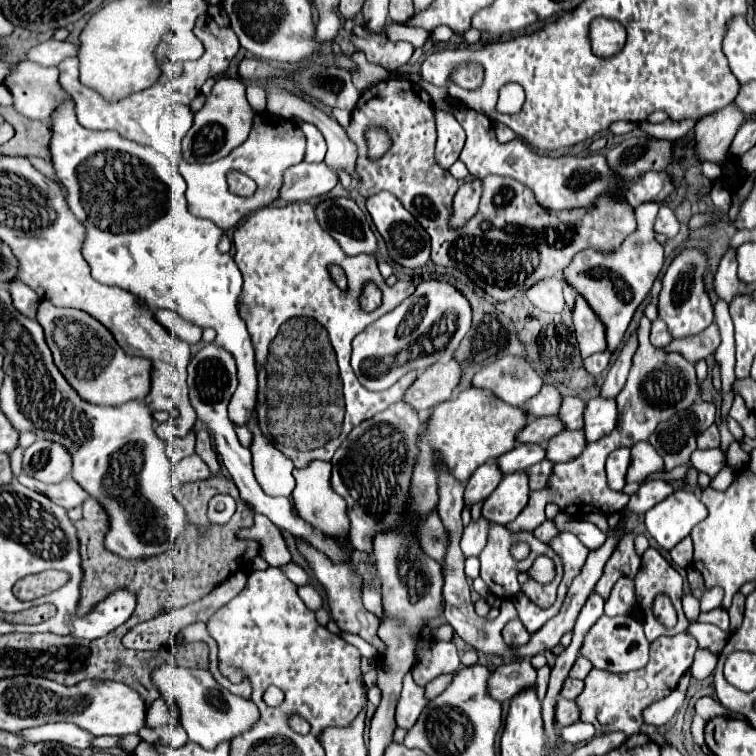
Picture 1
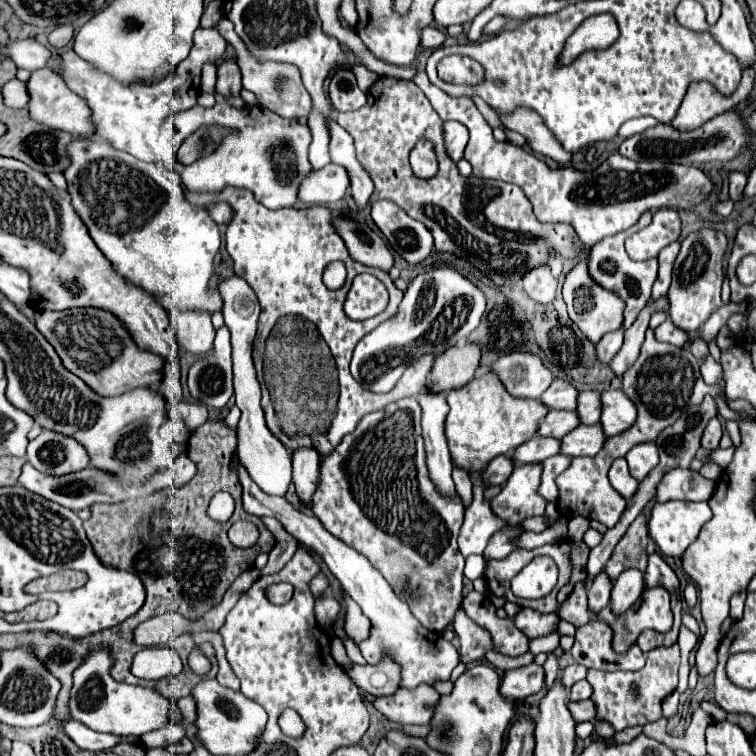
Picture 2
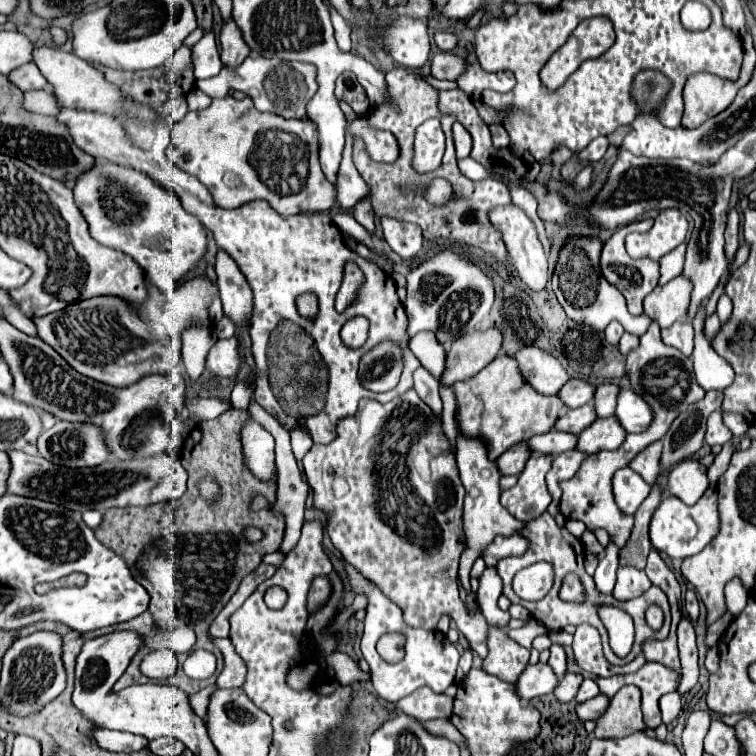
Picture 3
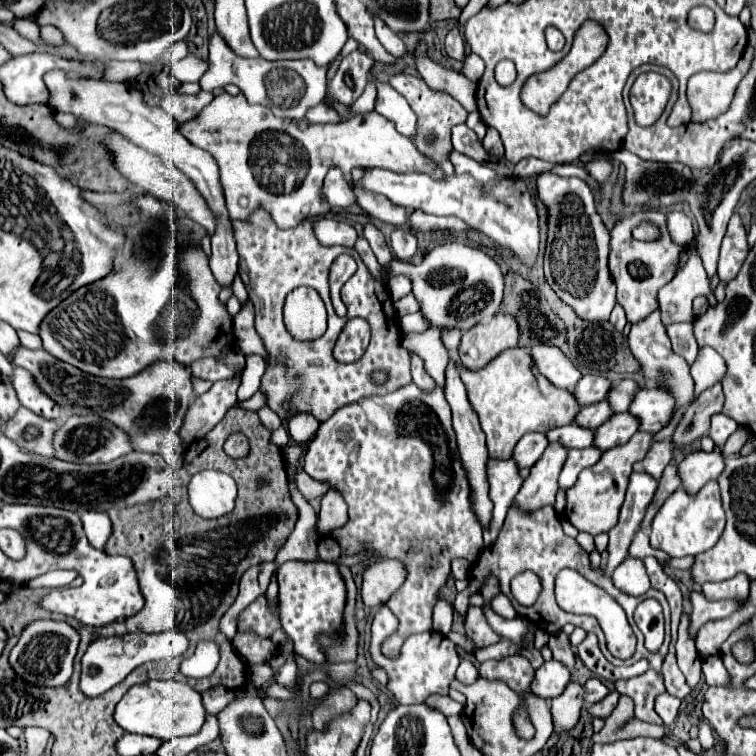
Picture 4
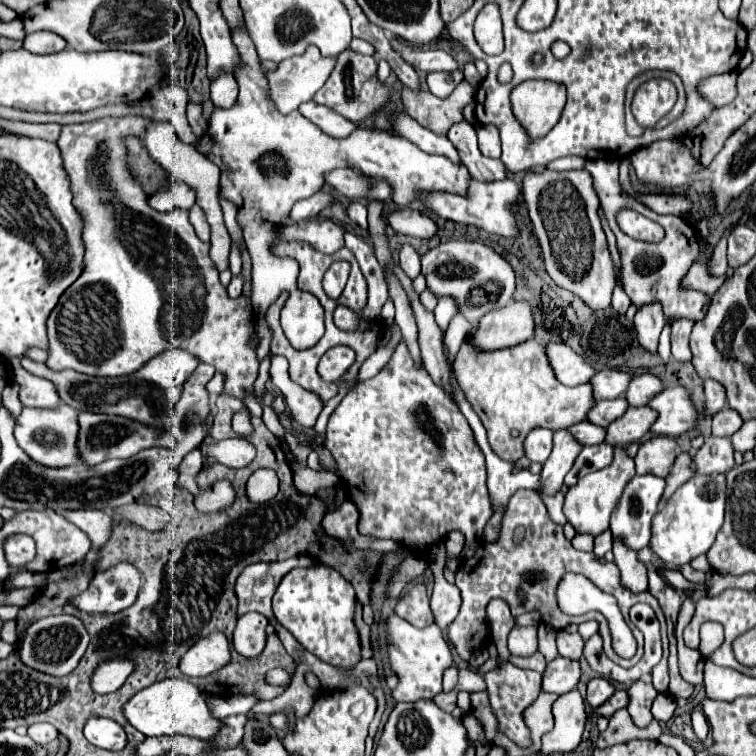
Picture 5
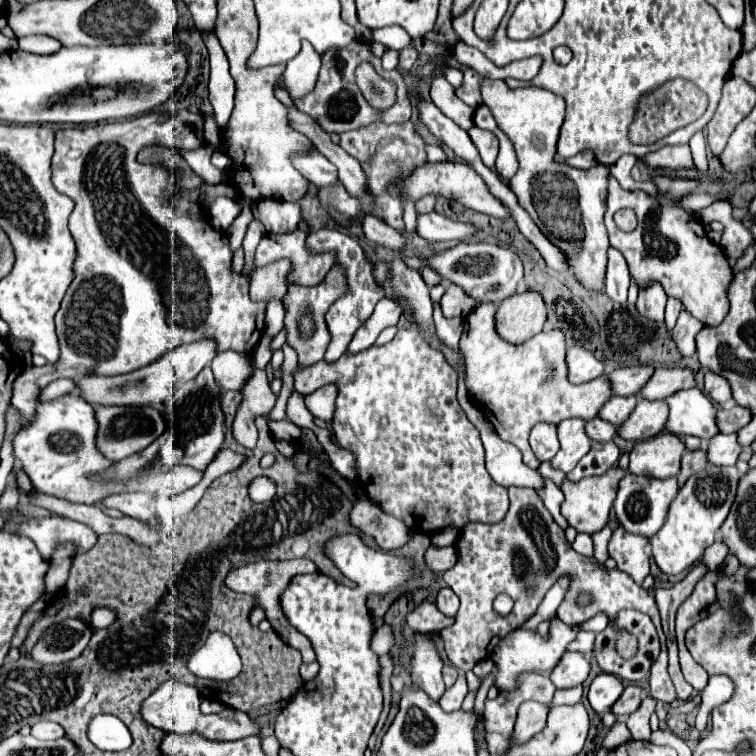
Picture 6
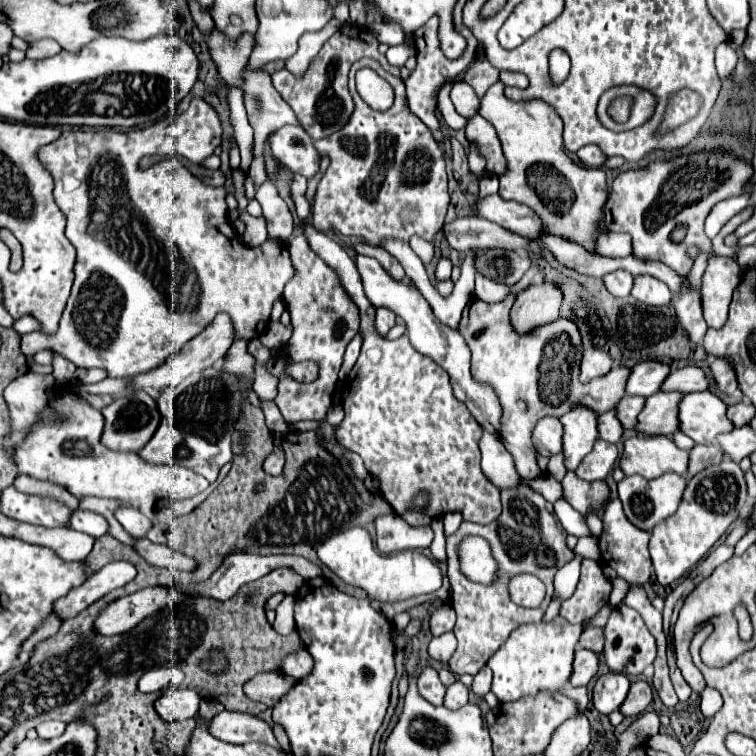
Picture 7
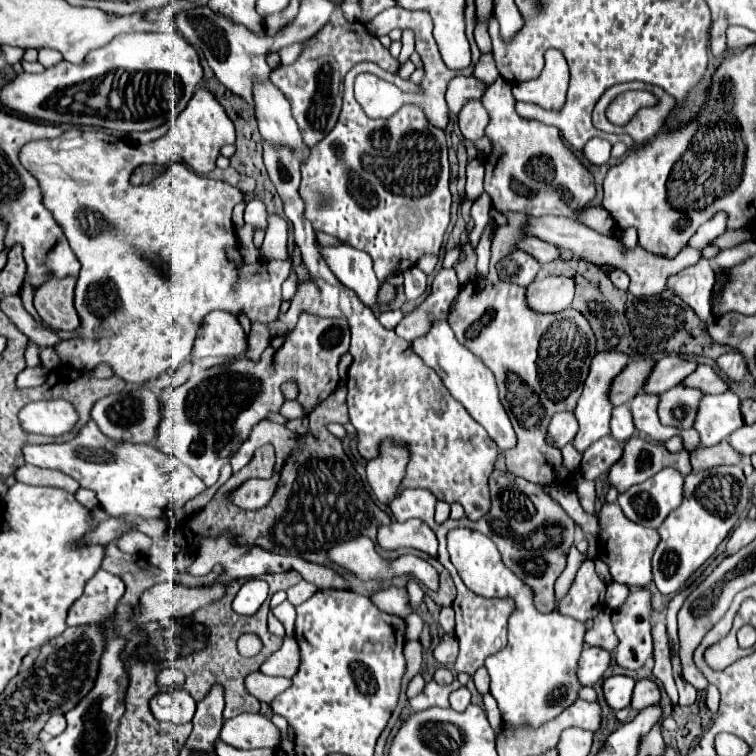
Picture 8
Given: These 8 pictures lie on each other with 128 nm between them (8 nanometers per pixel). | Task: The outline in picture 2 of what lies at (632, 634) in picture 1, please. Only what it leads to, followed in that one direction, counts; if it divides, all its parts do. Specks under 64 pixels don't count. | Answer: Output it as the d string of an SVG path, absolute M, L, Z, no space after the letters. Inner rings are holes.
M588 622L584 626L580 626L576 630L574 636L574 646L572 646L572 656L578 664L586 666L586 668L594 668L594 670L604 670L604 672L616 672L616 670L640 670L644 666L644 653L637 644L634 644L624 654L618 656L611 648L611 638L613 637L612 629L606 626L604 622Z

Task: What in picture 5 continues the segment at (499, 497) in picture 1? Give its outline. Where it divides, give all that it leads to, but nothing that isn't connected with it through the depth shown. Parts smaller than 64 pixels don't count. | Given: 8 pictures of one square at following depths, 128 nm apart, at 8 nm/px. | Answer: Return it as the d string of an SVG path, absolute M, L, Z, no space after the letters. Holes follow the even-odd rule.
M556 430L554 432L554 450L550 458L542 466L542 486L548 494L560 490L566 472L572 468L576 456L580 454L582 444L568 432L568 430Z

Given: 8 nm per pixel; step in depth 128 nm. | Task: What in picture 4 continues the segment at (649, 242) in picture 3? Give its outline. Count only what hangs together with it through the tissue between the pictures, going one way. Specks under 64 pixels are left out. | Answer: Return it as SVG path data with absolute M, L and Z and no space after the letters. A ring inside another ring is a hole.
M670 212L668 214L668 228L672 240L678 240L678 244L688 244L694 238L692 220L684 212Z

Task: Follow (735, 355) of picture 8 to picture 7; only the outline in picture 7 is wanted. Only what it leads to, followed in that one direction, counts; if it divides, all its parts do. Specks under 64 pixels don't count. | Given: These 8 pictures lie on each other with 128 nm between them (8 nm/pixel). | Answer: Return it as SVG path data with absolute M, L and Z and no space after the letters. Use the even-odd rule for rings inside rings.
M714 358L710 362L710 370L714 374L714 380L718 384L718 388L724 394L732 394L738 388L738 380L736 380L736 372L732 368L732 362L728 358Z

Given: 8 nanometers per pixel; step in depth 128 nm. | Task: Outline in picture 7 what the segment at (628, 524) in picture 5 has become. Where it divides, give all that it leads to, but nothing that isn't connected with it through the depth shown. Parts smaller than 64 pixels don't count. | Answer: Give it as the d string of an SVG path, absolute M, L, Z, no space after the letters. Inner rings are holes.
M666 472L660 478L654 480L644 480L640 476L626 476L622 482L618 482L618 498L622 500L624 506L624 514L626 518L640 530L652 530L658 522L666 520L668 516L672 516L680 502L682 502L682 494L686 488L686 480L682 476L678 476L676 472Z

